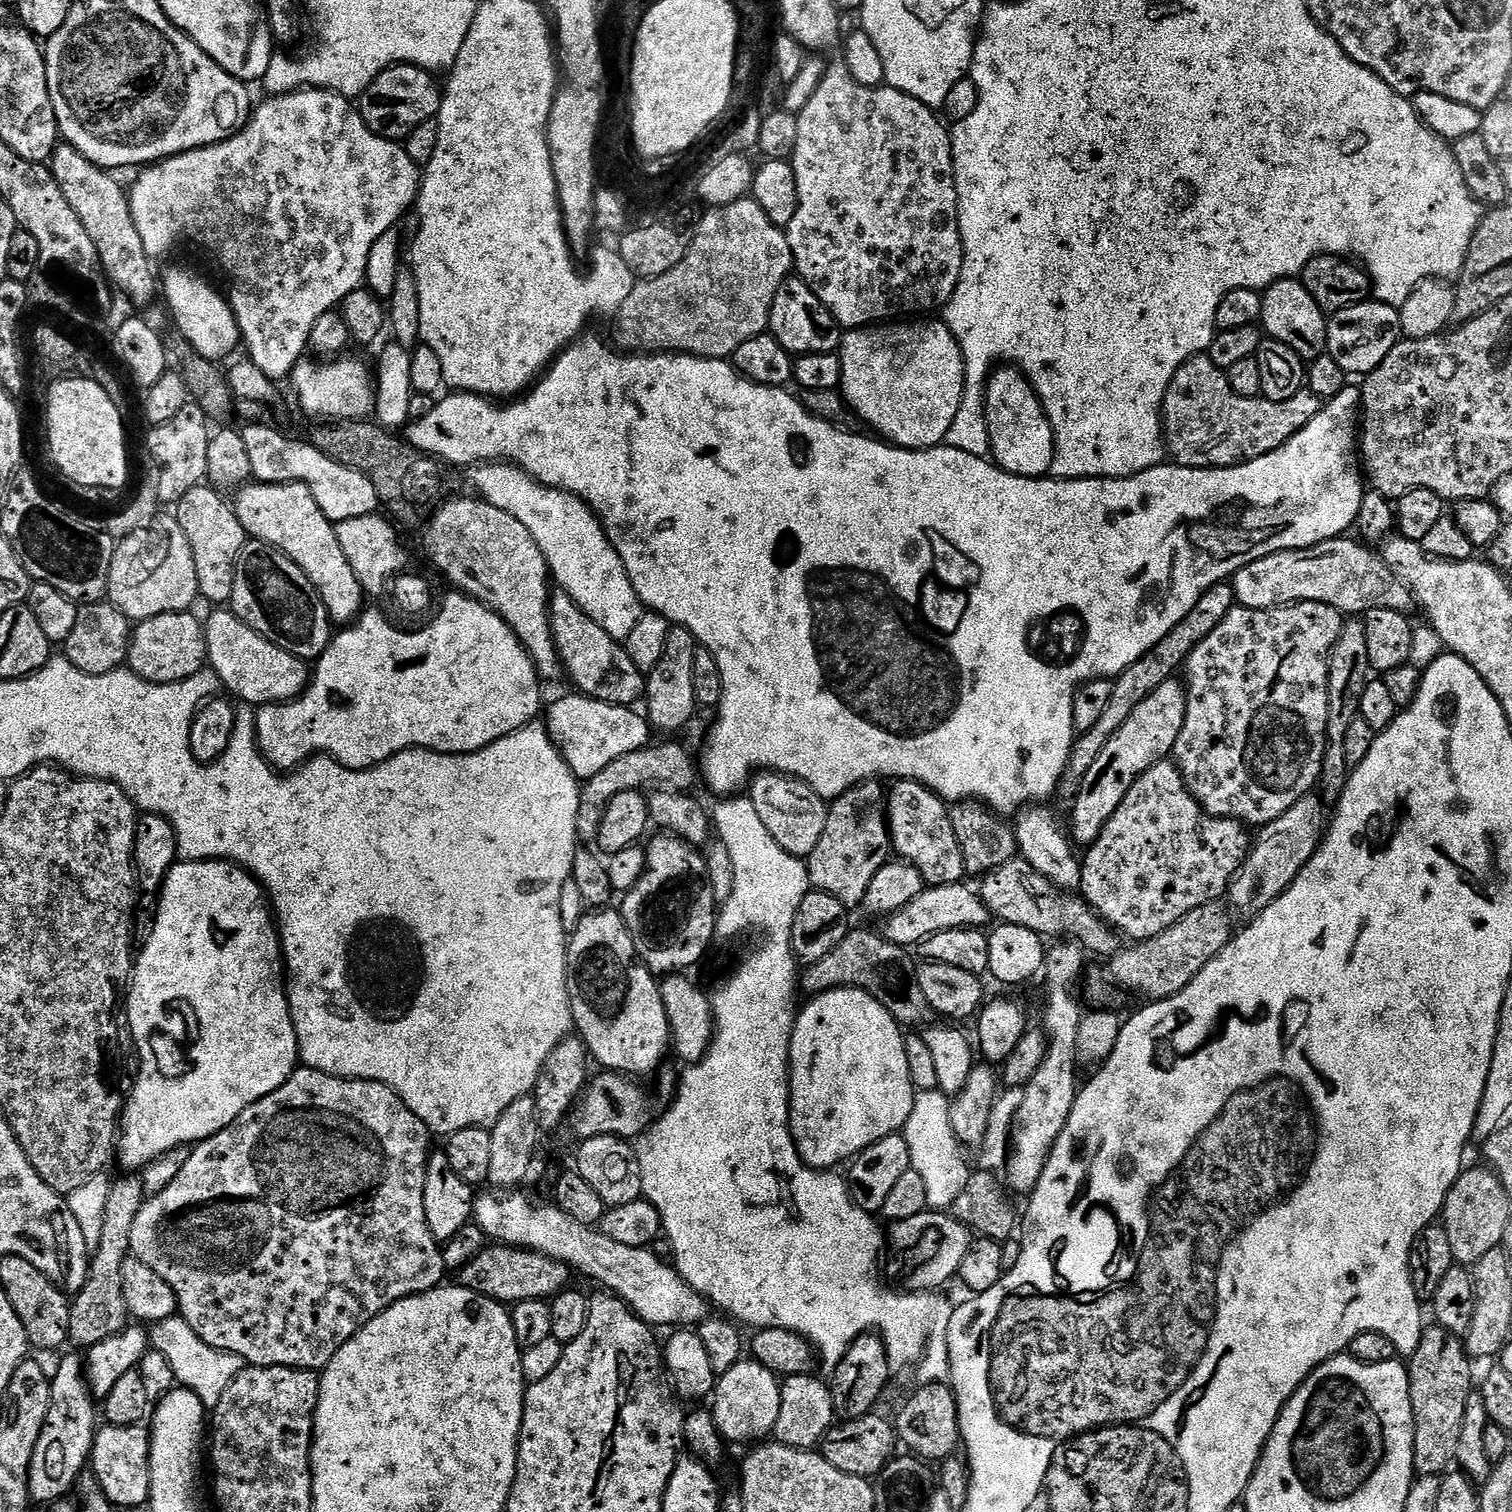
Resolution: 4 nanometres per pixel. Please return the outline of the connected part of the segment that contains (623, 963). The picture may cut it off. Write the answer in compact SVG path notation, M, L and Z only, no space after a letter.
M592 910L588 913L589 916L584 916L576 924L576 929L571 929L570 939L568 942L568 1001L572 1007L572 1022L575 1031L578 1033L581 1040L587 1046L591 1059L600 1063L601 1069L618 1072L629 1078L641 1078L647 1072L655 1073L657 1069L665 1063L664 1055L669 1055L670 1052L670 1029L668 1027L668 1019L666 1018L666 1006L662 1002L662 994L657 977L653 976L648 971L648 965L640 959L640 955L636 952L634 942L630 938L630 930L624 924L624 917L619 911L612 910Z

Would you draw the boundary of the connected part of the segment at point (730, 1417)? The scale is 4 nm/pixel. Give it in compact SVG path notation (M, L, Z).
M745 1358L735 1363L734 1366L717 1379L710 1411L718 1426L719 1434L727 1443L750 1442L749 1444L761 1441L769 1437L776 1429L781 1406L781 1381L775 1372L767 1370L761 1363L751 1358Z

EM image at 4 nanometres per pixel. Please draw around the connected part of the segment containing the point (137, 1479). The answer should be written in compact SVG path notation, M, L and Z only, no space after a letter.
M105 1423L92 1443L90 1474L106 1494L108 1501L117 1509L140 1508L152 1499L150 1482L150 1450L152 1437L147 1427L116 1426Z

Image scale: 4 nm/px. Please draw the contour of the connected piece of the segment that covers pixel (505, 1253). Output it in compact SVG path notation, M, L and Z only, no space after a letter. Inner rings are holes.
M499 1242L486 1246L470 1262L458 1269L459 1287L481 1292L499 1304L514 1306L523 1300L542 1300L558 1295L569 1287L570 1269L557 1260L546 1258L540 1252L529 1252Z

